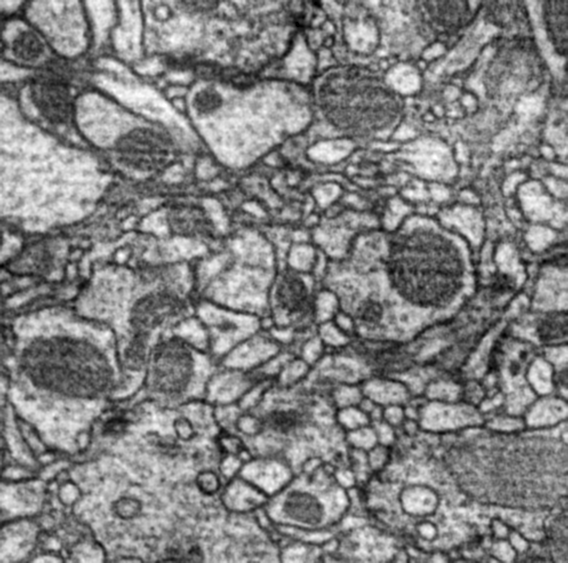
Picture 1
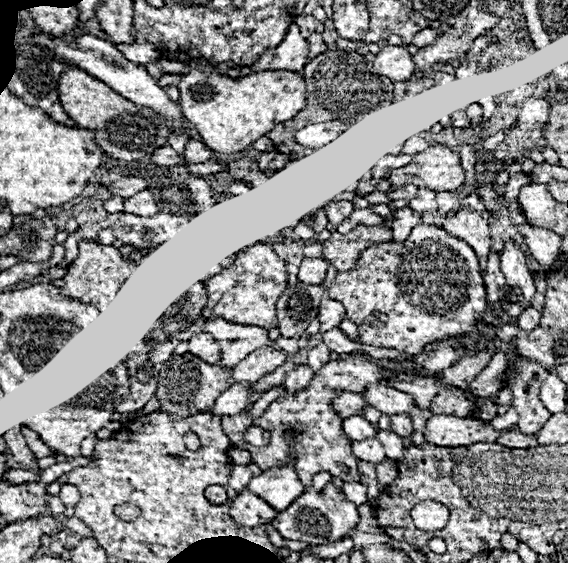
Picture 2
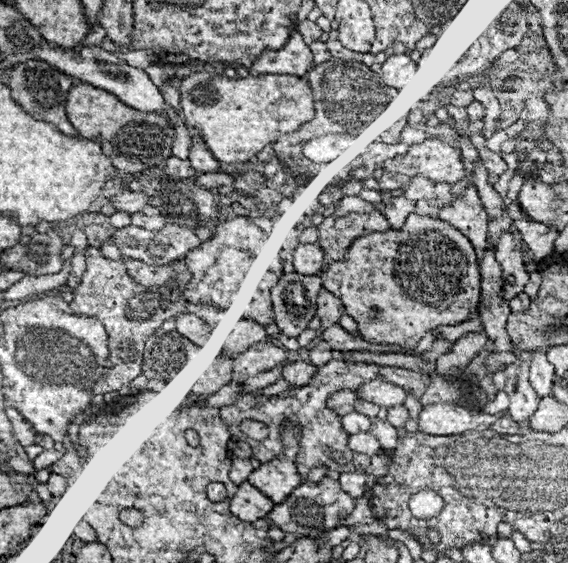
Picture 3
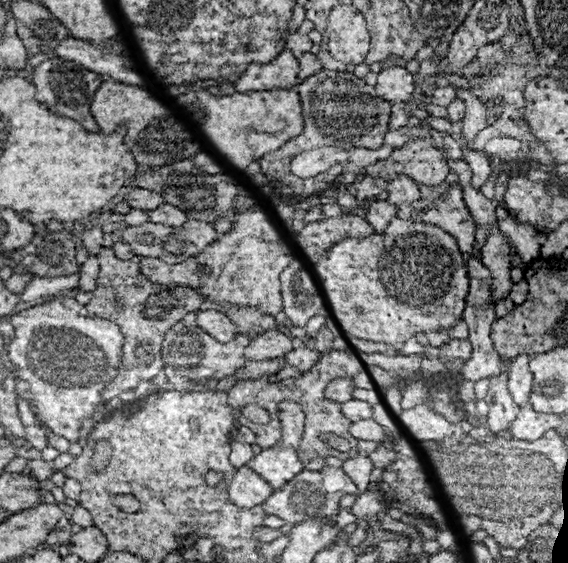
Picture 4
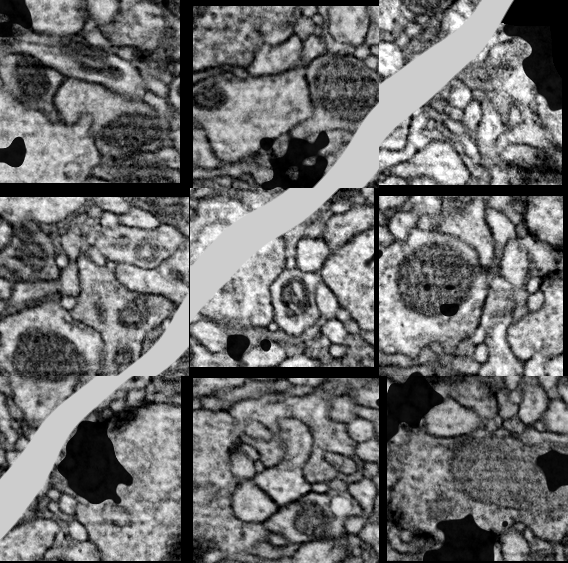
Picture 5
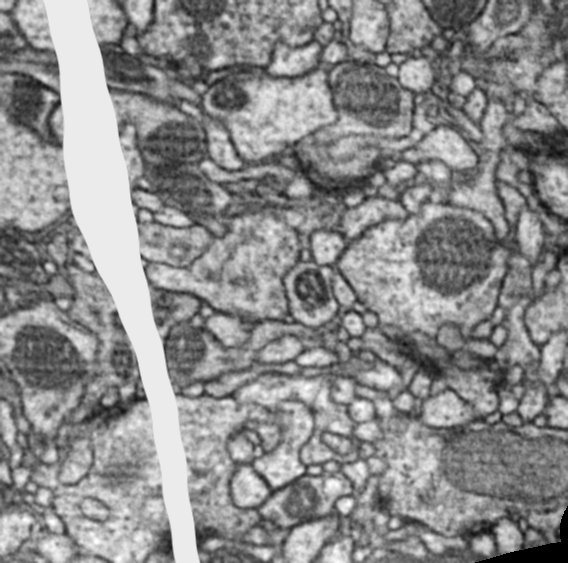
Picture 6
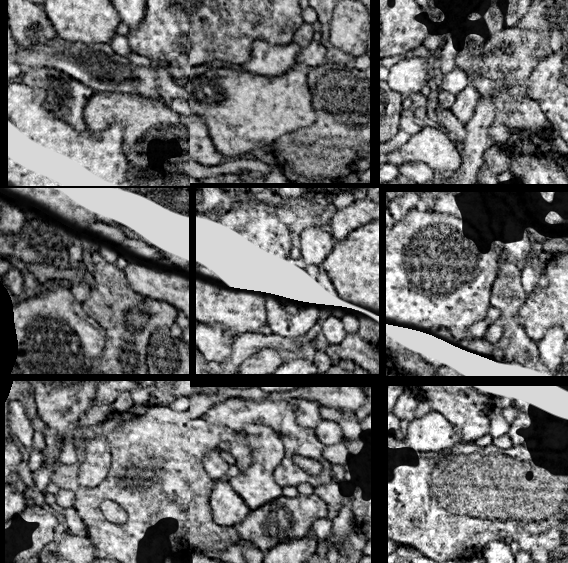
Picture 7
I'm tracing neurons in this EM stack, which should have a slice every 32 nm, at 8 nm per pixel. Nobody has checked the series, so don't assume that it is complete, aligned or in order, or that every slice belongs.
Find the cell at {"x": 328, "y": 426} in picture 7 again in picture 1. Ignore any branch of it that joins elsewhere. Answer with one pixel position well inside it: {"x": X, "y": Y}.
{"x": 353, "y": 418}

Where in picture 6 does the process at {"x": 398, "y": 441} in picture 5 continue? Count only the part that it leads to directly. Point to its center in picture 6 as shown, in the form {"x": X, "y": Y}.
{"x": 384, "y": 409}

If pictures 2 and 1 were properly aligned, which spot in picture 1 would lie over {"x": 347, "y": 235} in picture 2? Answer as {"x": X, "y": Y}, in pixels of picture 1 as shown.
{"x": 336, "y": 219}

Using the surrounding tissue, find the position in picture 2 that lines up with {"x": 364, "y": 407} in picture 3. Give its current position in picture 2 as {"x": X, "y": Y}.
{"x": 364, "y": 410}

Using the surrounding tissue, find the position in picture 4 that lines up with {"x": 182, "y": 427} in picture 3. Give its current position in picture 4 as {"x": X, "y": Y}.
{"x": 185, "y": 413}

